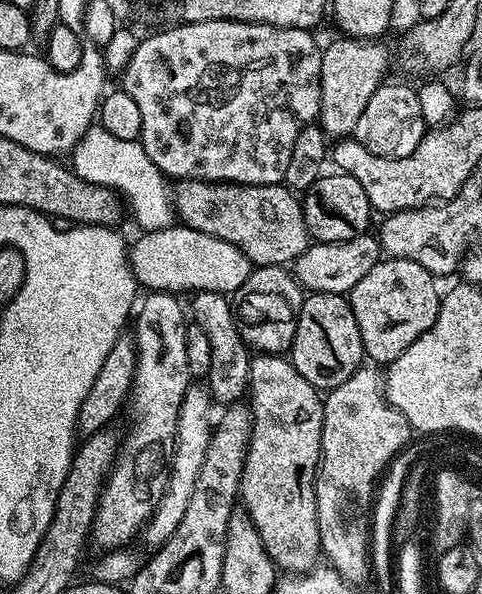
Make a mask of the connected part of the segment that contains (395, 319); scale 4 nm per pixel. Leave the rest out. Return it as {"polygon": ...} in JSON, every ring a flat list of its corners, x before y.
{"polygon":[[386,256,371,267,371,271,355,283,347,294,349,306,359,323,365,357,388,363,394,361,423,331,430,329,441,310,442,294,437,293,434,274,428,273,411,259]]}

